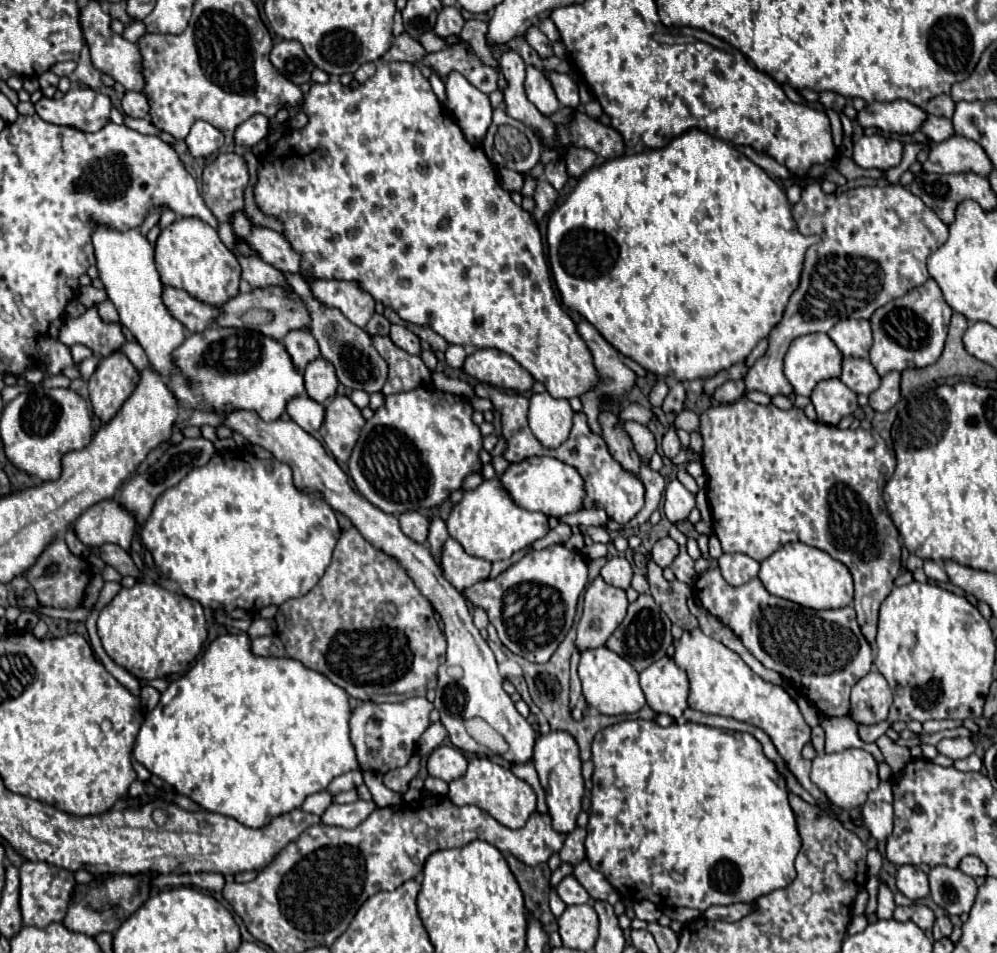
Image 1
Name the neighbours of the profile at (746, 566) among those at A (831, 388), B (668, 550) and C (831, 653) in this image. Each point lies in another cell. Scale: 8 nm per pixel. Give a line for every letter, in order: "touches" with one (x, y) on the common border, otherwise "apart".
A: apart
B: apart
C: touches (730, 583)

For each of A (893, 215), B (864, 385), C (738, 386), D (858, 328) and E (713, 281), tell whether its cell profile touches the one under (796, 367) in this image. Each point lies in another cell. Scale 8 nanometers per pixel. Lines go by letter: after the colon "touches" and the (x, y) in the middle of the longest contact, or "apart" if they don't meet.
A: touches (786, 352)
B: touches (840, 366)
C: apart
D: touches (834, 344)
E: apart

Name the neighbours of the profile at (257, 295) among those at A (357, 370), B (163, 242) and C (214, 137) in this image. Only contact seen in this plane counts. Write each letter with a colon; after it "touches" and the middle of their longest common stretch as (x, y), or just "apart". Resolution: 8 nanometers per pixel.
A: touches (306, 306)
B: touches (229, 299)
C: apart

